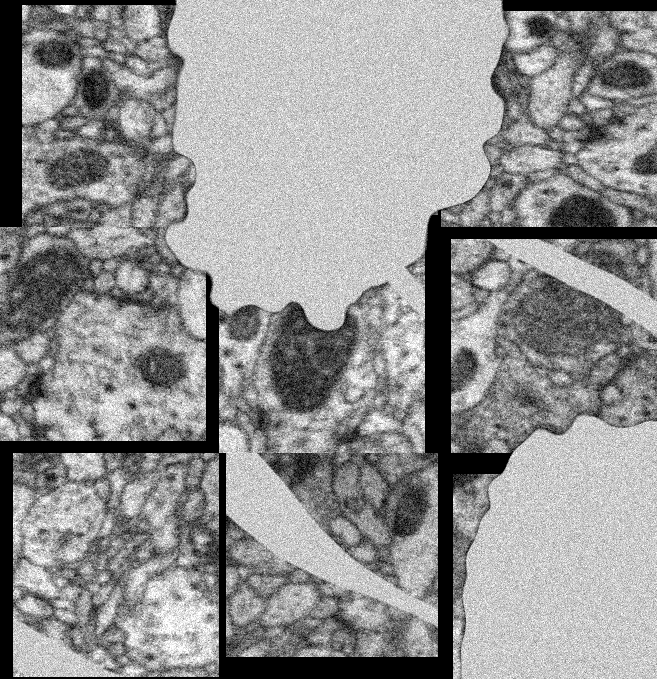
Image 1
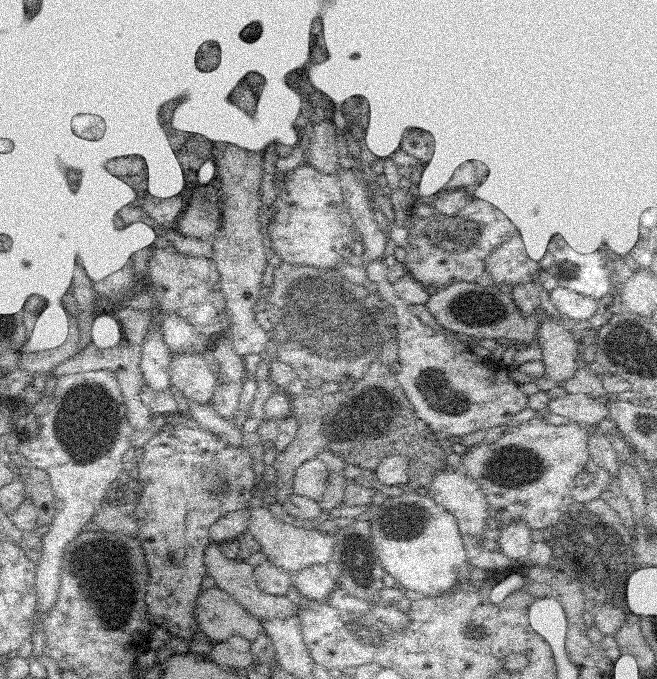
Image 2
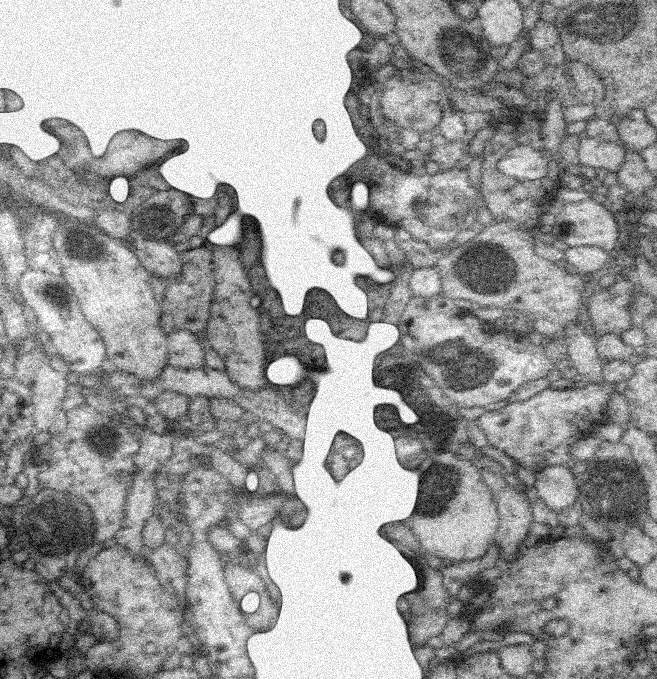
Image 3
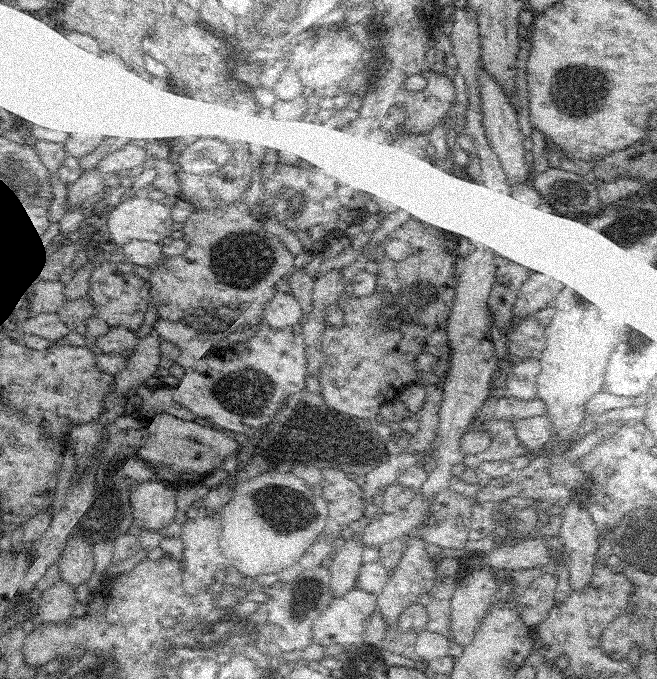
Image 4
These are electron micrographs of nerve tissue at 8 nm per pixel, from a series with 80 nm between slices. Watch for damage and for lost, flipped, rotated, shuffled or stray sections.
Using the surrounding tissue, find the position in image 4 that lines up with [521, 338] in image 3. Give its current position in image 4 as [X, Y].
[209, 334]

